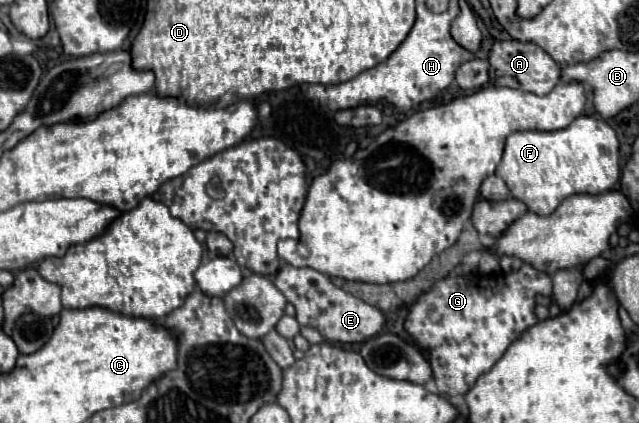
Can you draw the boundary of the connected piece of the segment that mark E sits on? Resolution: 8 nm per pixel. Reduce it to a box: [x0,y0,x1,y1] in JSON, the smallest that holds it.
[273,263,387,343]

